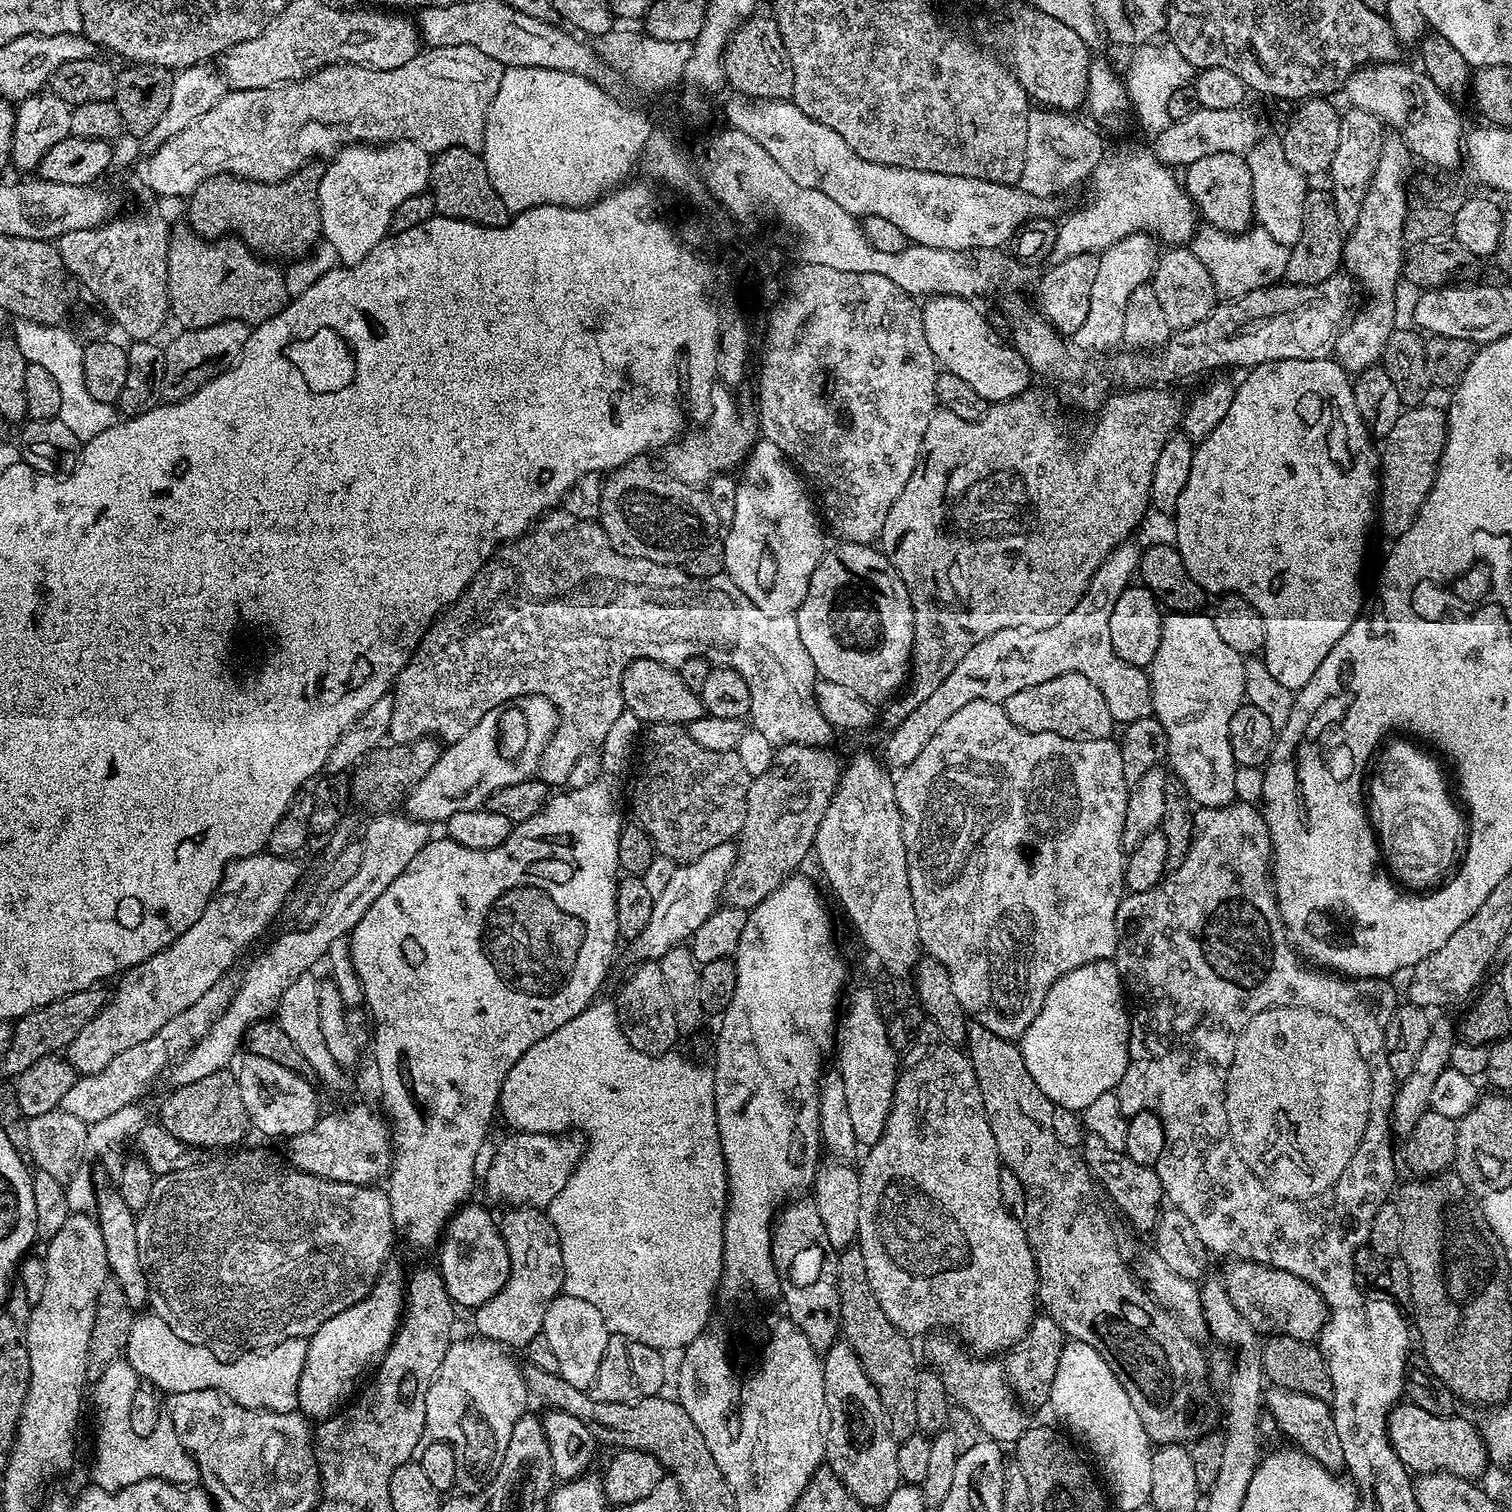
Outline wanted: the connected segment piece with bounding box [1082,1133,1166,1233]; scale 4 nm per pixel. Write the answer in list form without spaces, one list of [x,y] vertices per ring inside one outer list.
[[[1089,1133],[1084,1142],[1082,1159],[1092,1171],[1093,1177],[1098,1181],[1099,1187],[1106,1193],[1107,1199],[1113,1200],[1121,1214],[1136,1228],[1151,1233],[1155,1229],[1156,1221],[1160,1218],[1162,1205],[1166,1197],[1162,1190],[1162,1182],[1158,1178],[1155,1167],[1142,1166],[1134,1162],[1126,1153],[1111,1148],[1102,1138]]]

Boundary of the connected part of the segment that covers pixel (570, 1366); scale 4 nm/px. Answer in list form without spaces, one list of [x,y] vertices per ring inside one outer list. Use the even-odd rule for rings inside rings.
[[[567,1294],[555,1296],[546,1306],[546,1318],[542,1334],[550,1341],[554,1355],[558,1358],[558,1372],[570,1386],[591,1389],[594,1378],[598,1374],[598,1366],[602,1364],[602,1354],[606,1352],[609,1338],[606,1322],[602,1322],[602,1314],[590,1302],[583,1298],[574,1298]]]

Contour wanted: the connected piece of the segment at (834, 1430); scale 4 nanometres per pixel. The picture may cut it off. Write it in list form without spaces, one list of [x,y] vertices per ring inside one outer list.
[[[847,1342],[831,1344],[822,1359],[828,1411],[824,1451],[827,1467],[859,1504],[868,1510],[878,1510],[902,1483],[898,1474],[897,1437],[884,1413],[878,1390],[874,1390],[874,1382],[862,1370],[862,1362],[850,1345]]]

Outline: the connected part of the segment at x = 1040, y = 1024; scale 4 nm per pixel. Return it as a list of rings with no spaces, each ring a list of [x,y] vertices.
[[[1098,960],[1070,970],[1046,994],[1042,1010],[1018,1038],[1030,1078],[1057,1109],[1083,1113],[1090,1102],[1115,1090],[1128,1065],[1130,1008],[1120,972],[1112,960]]]

